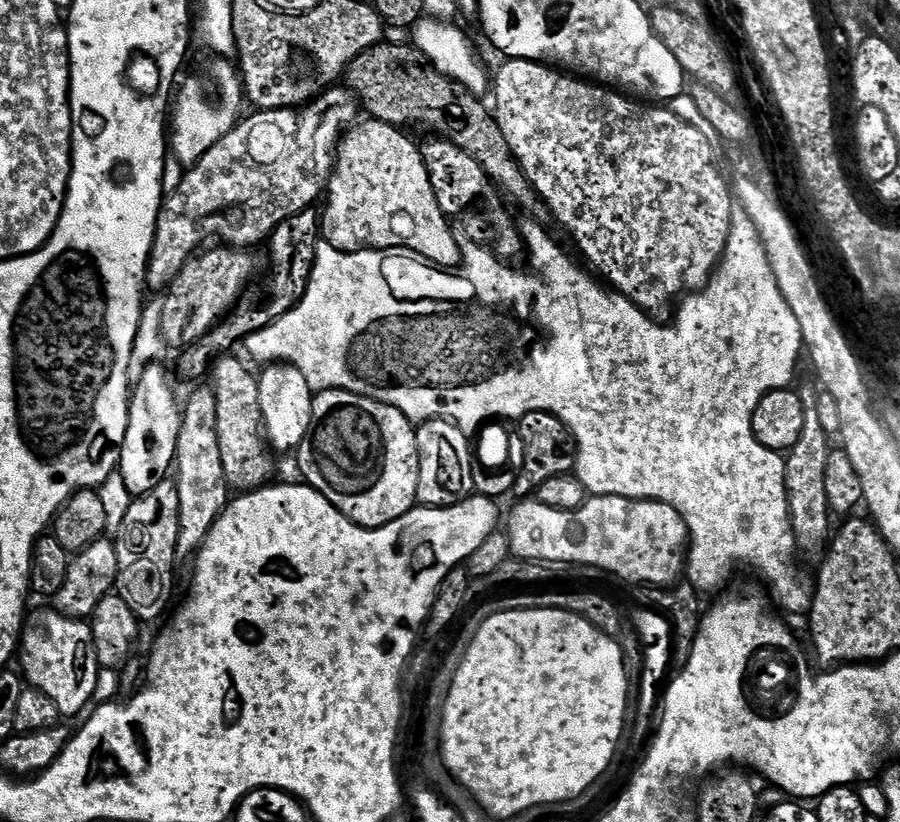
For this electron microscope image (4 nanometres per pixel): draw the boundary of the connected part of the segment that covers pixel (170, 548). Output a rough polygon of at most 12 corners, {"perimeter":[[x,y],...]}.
{"perimeter":[[178,490],[131,501],[114,535],[114,592],[140,622],[168,608]]}

